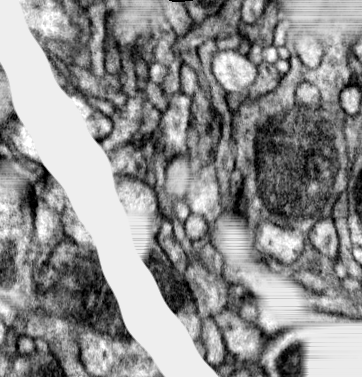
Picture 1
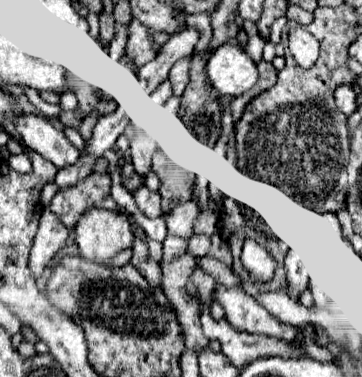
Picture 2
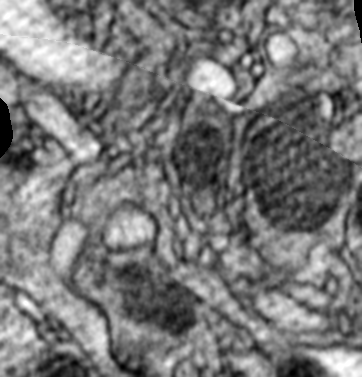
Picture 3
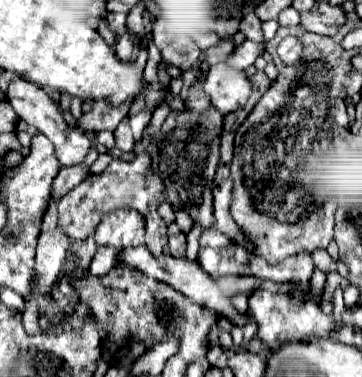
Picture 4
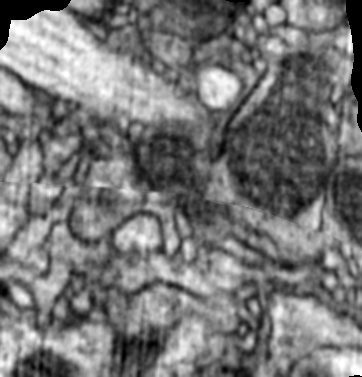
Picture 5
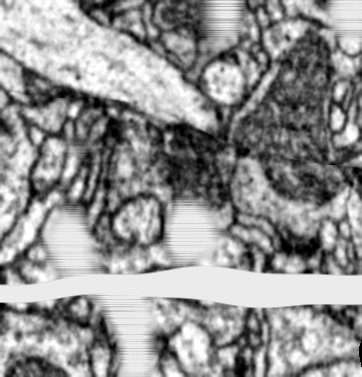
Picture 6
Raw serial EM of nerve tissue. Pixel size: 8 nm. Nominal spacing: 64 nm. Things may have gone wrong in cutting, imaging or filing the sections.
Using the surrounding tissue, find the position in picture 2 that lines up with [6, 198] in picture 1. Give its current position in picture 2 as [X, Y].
[14, 199]

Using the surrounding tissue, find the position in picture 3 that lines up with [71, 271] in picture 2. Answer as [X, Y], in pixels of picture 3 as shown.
[95, 261]

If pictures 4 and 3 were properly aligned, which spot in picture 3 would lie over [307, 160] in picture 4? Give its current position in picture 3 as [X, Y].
[319, 164]

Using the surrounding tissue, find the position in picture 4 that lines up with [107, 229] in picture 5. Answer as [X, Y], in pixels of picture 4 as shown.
[94, 226]

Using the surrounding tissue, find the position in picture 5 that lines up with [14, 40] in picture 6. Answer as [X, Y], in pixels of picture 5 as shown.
[13, 51]

